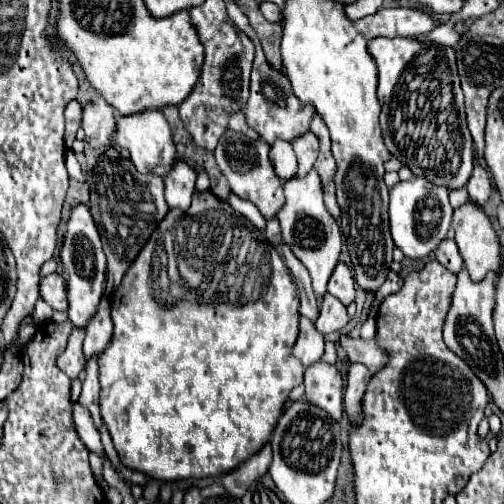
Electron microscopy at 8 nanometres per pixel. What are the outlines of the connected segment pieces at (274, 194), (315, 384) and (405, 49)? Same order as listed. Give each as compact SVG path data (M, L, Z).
M227 130L215 148L215 160L221 172L227 176L233 194L243 200L253 202L265 220L273 218L277 210L283 206L283 182L277 178L271 162L269 162L269 144L263 140L249 140L239 132Z
M317 362L305 368L307 400L323 408L335 420L343 416L343 380L335 366Z
M373 38L367 44L369 54L377 64L377 98L383 106L381 128L389 152L411 168L415 176L423 176L437 186L447 186L449 190L463 188L471 178L475 166L473 138L467 128L463 92L459 86L455 52L451 46L441 46L435 42L417 42L413 38Z

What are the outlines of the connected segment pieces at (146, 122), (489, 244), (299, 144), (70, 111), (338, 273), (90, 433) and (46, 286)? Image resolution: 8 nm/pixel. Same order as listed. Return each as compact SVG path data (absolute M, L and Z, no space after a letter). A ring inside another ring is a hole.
M145 110L145 112L135 114L135 116L119 118L113 142L115 142L115 146L129 150L131 162L143 174L157 174L163 178L167 172L171 172L171 168L177 160L185 160L185 158L179 158L171 128L159 110Z
M467 202L463 206L459 206L453 214L453 230L455 230L455 242L459 246L459 252L463 256L465 268L471 276L473 282L481 282L487 272L493 274L501 274L501 262L503 262L503 252L501 252L501 242L499 236L491 224L491 220L487 218L487 214L473 202Z
M309 131L307 134L295 138L292 146L295 154L297 154L297 160L299 160L299 172L297 172L297 176L305 176L313 168L313 164L315 164L315 158L317 158L317 152L319 152L319 141Z
M73 100L71 104L67 104L65 108L65 120L67 120L67 128L65 128L65 144L67 148L71 148L75 134L81 126L81 112L83 112L83 104L79 104L77 100Z
M343 262L337 264L337 268L331 274L327 292L333 294L335 298L339 298L345 306L349 306L353 302L353 298L355 298L355 280L353 280L353 274L347 268L347 264L343 264Z
M79 402L73 404L73 420L75 420L75 428L77 428L81 440L87 444L87 448L89 448L89 450L99 450L99 452L103 452L99 432L95 430L95 426L93 426L93 422L91 422L89 412L87 412Z
M53 272L39 282L39 294L53 310L67 310L67 282L59 272Z

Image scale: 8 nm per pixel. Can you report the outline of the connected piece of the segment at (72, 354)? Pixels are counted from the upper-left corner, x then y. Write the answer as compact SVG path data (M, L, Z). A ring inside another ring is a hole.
M73 328L71 336L69 336L69 344L65 348L65 352L59 356L57 366L71 378L75 380L77 374L85 368L85 360L83 360L83 338L85 338L85 330L83 328Z

